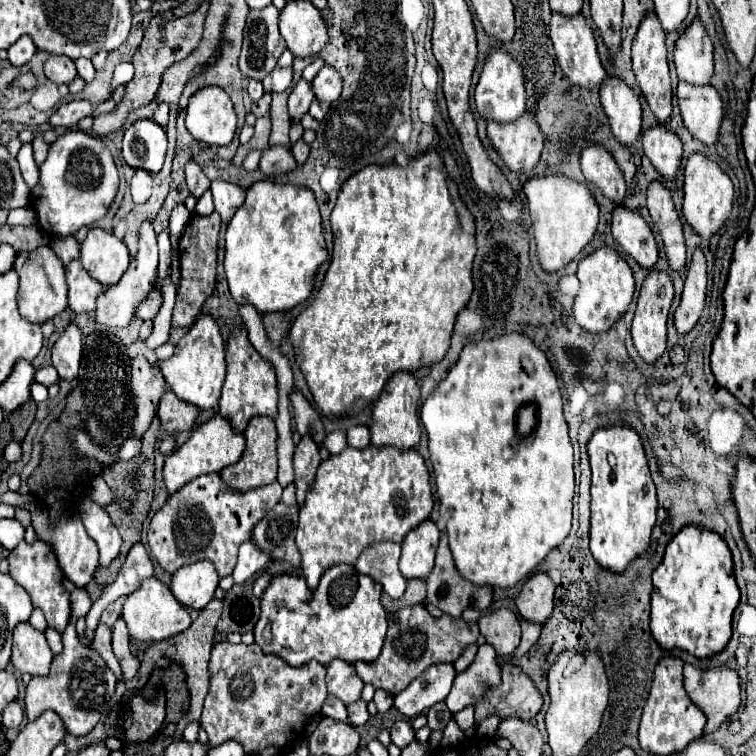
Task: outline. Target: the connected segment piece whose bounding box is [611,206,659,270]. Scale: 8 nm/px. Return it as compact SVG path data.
M617 206L613 212L613 238L621 244L623 252L629 254L639 266L651 270L659 258L655 236L649 224L635 212Z

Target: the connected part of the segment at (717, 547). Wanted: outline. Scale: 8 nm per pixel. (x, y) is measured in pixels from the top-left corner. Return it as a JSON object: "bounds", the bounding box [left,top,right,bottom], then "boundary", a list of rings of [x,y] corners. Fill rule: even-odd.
{"bounds":[653,526,739,658],"boundary":[[[695,526],[683,528],[669,542],[663,562],[653,572],[653,638],[665,650],[679,648],[695,658],[711,658],[723,652],[731,640],[731,620],[737,604],[739,588],[733,578],[731,552],[723,538],[711,530],[699,530]]]}

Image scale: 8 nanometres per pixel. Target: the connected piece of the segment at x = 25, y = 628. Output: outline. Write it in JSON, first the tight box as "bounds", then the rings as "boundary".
{"bounds":[11,622,53,676],"boundary":[[[29,622],[17,624],[13,632],[13,656],[11,662],[15,670],[31,676],[47,676],[53,654],[47,640]]]}

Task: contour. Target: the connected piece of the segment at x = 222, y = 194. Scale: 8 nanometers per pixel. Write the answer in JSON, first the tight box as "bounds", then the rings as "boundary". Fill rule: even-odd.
{"bounds":[211,180,245,228],"boundary":[[[213,180],[211,192],[213,192],[213,200],[215,200],[215,212],[221,216],[221,222],[225,228],[227,222],[237,212],[237,208],[243,204],[245,190],[237,184],[231,184],[225,180]]]}

